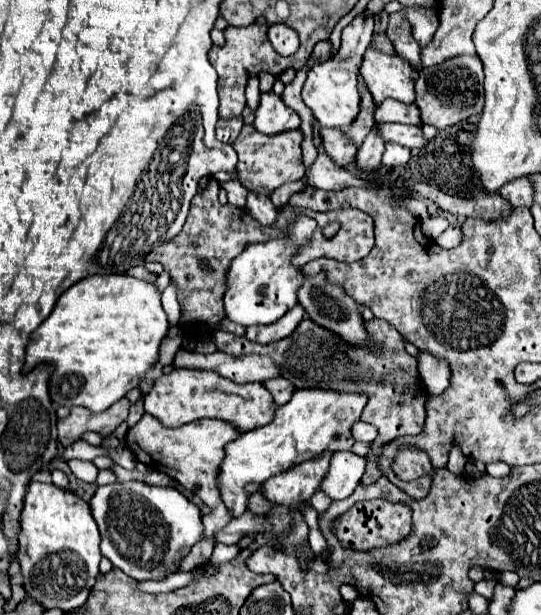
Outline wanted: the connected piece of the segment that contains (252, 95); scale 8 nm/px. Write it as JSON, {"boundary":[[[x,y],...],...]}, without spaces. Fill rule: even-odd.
{"boundary":[[[253,76],[247,84],[247,106],[257,106],[259,104],[259,88],[257,88],[257,76]]]}

